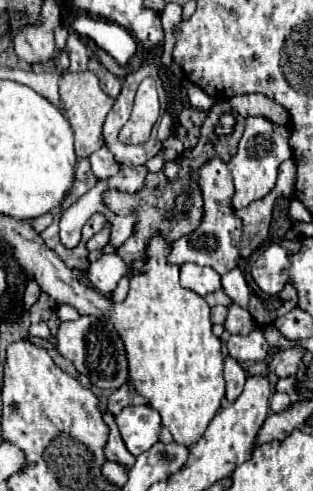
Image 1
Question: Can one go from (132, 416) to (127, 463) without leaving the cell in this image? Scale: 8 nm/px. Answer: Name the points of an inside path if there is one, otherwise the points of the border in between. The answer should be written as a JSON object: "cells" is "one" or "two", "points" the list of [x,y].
{"cells":"two","points":[[115,416],[115,421],[118,425],[121,437],[123,438],[123,441],[125,442],[127,449],[136,458]]}

